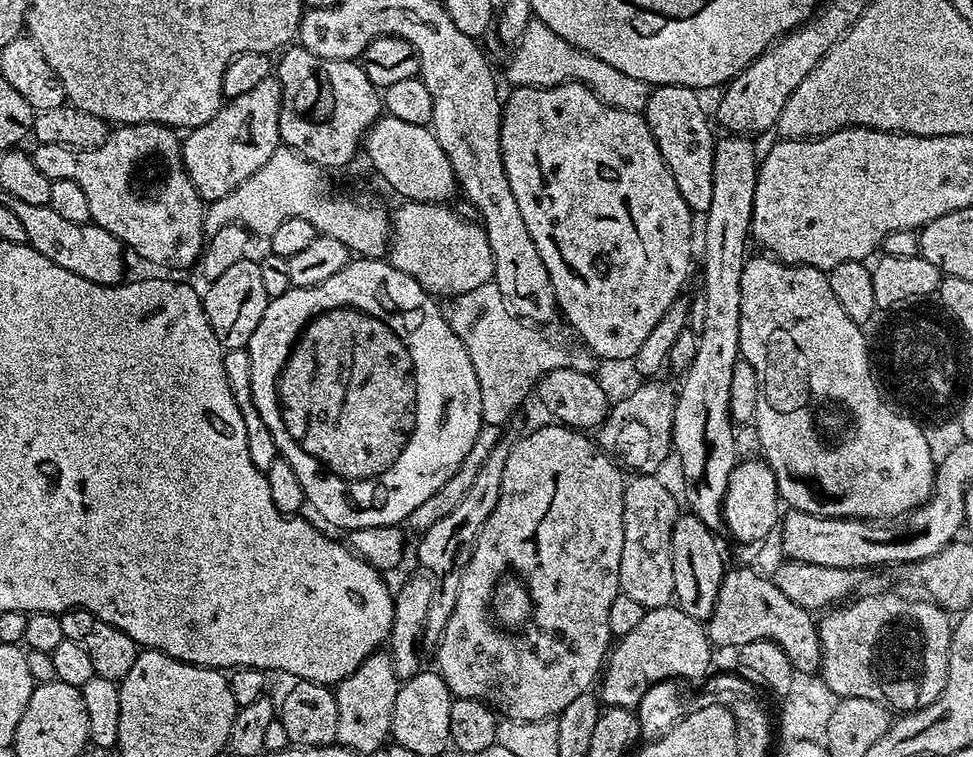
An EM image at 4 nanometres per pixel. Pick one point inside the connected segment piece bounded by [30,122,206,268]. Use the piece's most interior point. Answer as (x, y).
(136, 185)

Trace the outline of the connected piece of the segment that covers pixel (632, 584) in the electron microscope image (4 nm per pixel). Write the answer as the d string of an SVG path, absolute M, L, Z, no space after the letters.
M636 474L625 483L622 510L622 562L620 563L621 593L644 609L671 605L674 597L672 569L672 527L678 515L672 492L652 474Z

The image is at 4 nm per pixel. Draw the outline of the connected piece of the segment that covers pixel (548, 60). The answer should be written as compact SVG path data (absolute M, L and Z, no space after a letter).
M529 20L528 28L520 36L515 48L516 53L508 64L509 85L552 88L556 84L575 82L585 84L602 102L615 108L643 113L648 104L650 88L644 81L630 78L630 74L622 74L622 70L578 50L573 44L554 34L541 20Z

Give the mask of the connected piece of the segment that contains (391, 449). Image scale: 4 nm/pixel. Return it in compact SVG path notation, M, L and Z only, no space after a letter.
M352 258L349 259L348 265L342 270L338 270L338 274L334 274L330 278L326 278L326 282L322 282L318 286L310 286L309 288L293 288L289 287L286 294L281 296L273 296L269 299L266 310L262 314L262 318L258 322L258 326L254 330L254 334L250 334L250 342L246 349L248 357L248 385L252 388L252 408L257 412L259 423L267 424L272 440L276 443L276 451L286 462L290 462L290 466L294 470L294 474L298 474L298 482L302 482L302 490L304 491L305 501L325 520L328 524L333 524L336 528L344 528L343 530L351 530L366 527L386 527L388 525L403 525L407 521L408 515L411 514L418 506L422 506L422 502L426 502L428 498L433 496L439 488L441 488L446 480L454 474L454 470L458 470L458 466L466 458L466 454L470 454L470 446L474 446L474 438L478 438L482 427L482 398L478 390L478 374L474 374L474 366L470 362L470 354L466 354L466 346L462 346L462 342L454 334L454 330L450 330L445 313L442 308L436 305L437 301L424 290L424 288L410 275L404 273L400 269L396 269L393 264L384 258Z

